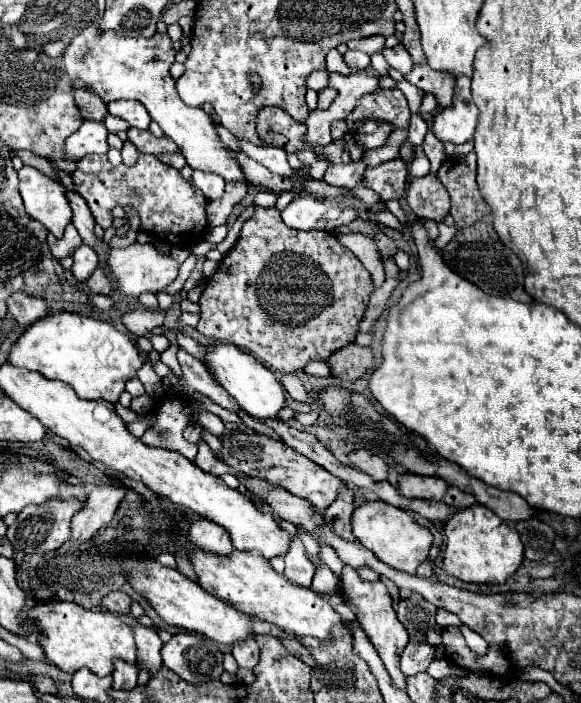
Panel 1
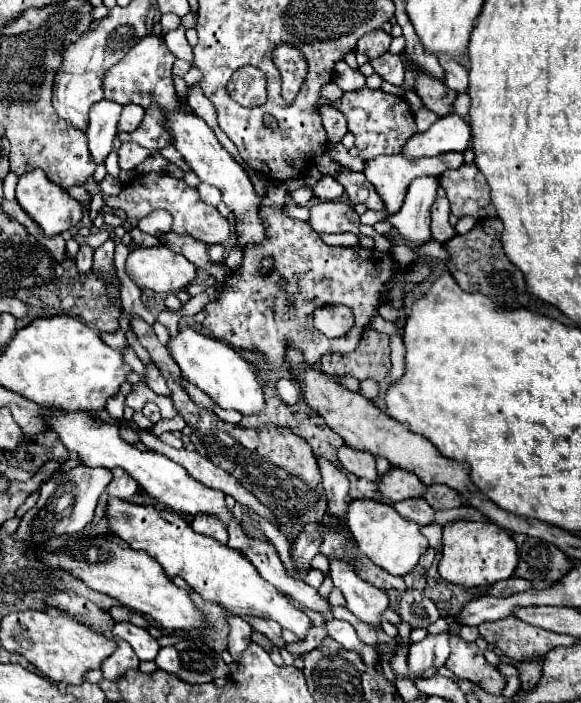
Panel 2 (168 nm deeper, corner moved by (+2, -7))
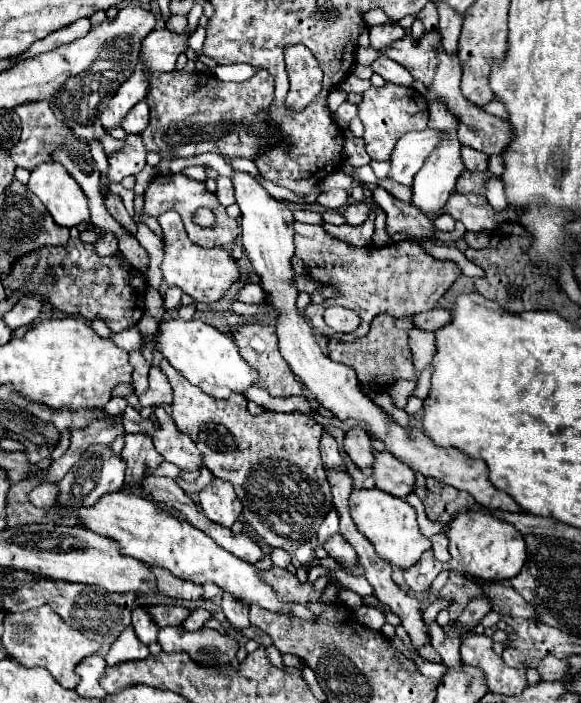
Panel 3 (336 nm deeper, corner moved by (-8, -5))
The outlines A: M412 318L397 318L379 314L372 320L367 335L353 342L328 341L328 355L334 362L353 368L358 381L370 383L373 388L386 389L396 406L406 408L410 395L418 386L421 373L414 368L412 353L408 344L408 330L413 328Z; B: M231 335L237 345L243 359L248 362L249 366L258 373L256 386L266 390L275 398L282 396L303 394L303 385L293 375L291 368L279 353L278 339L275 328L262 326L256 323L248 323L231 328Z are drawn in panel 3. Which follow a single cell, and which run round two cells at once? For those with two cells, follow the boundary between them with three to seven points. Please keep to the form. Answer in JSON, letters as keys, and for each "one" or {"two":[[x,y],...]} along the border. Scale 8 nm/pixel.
{"A":{"two":[[417,381],[401,378],[386,389]]},"B":"one"}

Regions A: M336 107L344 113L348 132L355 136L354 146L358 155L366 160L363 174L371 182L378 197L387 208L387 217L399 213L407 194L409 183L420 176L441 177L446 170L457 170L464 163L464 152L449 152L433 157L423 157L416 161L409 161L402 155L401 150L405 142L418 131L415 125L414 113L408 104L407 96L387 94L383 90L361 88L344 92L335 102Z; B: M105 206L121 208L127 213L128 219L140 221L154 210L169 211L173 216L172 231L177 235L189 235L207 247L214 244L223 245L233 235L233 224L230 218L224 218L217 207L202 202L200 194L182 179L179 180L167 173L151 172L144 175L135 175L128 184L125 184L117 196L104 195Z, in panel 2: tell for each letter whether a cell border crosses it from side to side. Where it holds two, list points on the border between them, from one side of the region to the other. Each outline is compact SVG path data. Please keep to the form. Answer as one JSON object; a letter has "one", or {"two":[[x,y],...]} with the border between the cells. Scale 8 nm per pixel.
{"A":{"two":[[400,153],[379,154],[366,160]]},"B":"one"}

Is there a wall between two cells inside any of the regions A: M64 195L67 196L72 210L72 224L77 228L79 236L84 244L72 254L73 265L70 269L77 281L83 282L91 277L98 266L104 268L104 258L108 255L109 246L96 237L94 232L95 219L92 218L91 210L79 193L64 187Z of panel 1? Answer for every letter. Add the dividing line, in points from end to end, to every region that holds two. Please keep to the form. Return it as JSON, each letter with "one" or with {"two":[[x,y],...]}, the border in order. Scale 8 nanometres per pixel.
{"A":{"two":[[84,244],[89,245],[94,250],[98,257],[99,265]]}}

